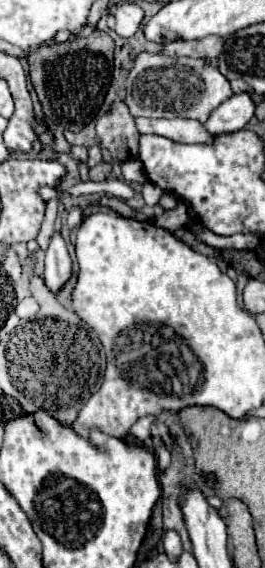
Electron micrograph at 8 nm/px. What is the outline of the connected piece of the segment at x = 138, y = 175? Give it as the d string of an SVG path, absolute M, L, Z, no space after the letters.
M125 161L123 163L123 179L129 181L129 183L145 183L147 181L147 175L143 171L143 165L139 161Z

